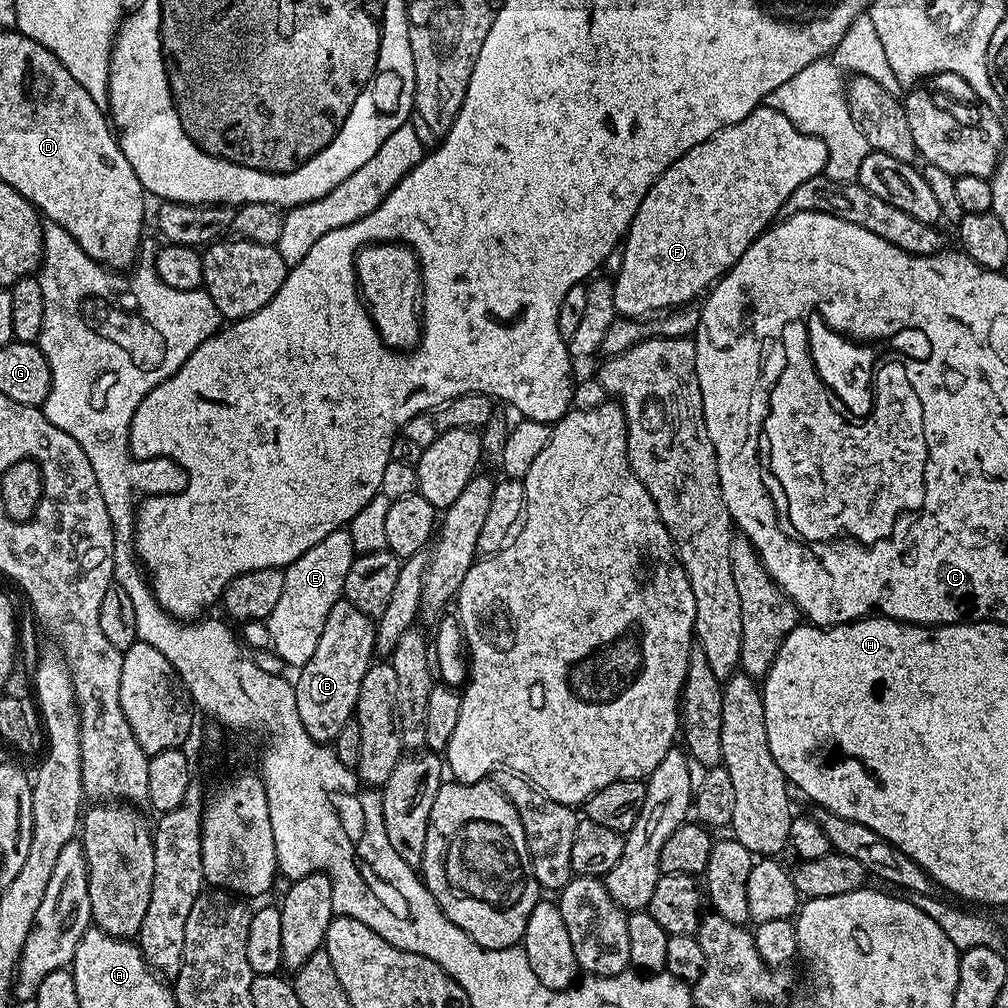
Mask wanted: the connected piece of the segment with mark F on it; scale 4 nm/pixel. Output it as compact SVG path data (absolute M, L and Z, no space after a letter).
M767 106L754 109L749 116L742 118L742 122L738 122L734 126L726 126L718 134L706 138L706 142L694 146L694 150L682 154L682 158L674 161L652 183L646 198L642 198L642 206L638 206L638 210L634 214L627 236L622 241L624 257L620 260L620 273L614 276L614 306L617 313L624 318L648 318L653 314L663 314L669 310L683 309L693 303L692 299L695 296L697 298L703 297L725 272L729 272L735 266L738 258L742 258L742 254L746 254L748 247L763 232L768 231L773 221L780 216L780 208L786 202L786 198L790 198L790 194L794 194L794 190L798 186L802 186L802 182L807 182L809 178L821 175L827 161L826 142L822 142L822 138L811 136L802 130L798 130L794 126L794 122L790 122L790 118L786 118L786 114Z

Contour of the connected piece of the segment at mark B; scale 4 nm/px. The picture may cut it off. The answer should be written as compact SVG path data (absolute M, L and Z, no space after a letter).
M343 598L326 614L326 626L322 626L322 638L314 649L314 658L299 669L296 690L298 718L314 738L314 742L331 745L338 738L342 726L353 719L358 702L358 689L368 665L373 663L376 652L376 624L373 617L362 614L349 600Z

